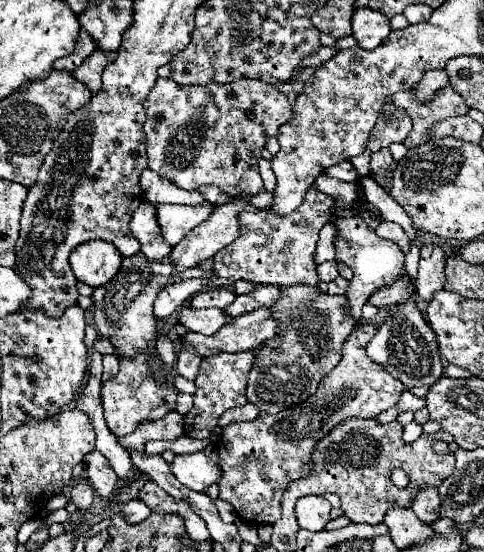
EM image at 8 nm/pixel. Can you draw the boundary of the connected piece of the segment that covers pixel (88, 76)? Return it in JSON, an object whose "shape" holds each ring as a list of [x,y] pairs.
{"shape":[[[95,50],[75,72],[75,80],[81,80],[93,94],[97,90],[101,90],[101,74],[105,70],[107,64],[111,64],[115,60],[117,52],[101,52],[101,50]]]}

